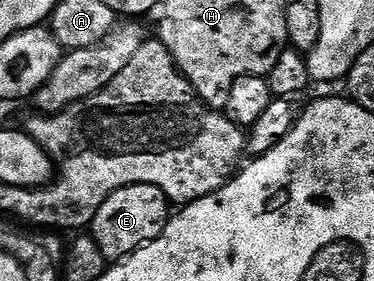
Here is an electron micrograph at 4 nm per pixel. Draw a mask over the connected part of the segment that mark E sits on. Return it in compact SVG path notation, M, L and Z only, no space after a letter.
M127 186L114 192L98 208L90 227L90 237L102 248L102 256L115 264L128 255L153 242L166 228L170 217L170 203L156 186Z

